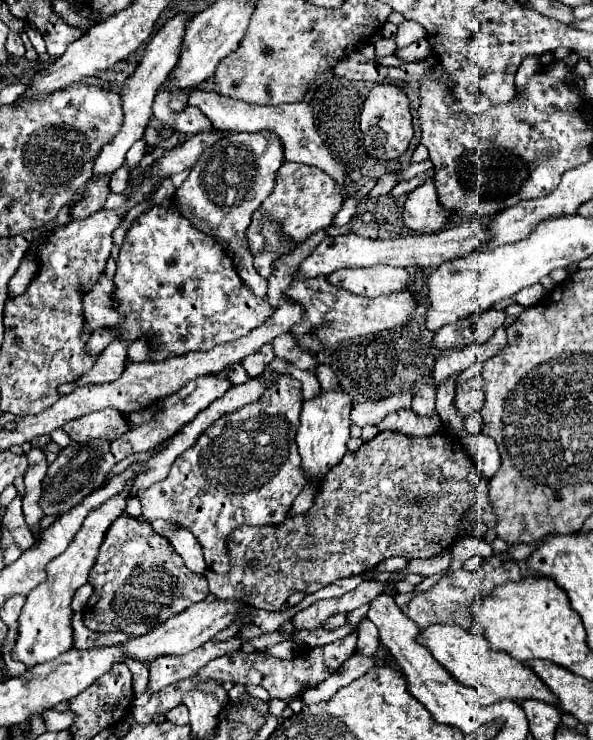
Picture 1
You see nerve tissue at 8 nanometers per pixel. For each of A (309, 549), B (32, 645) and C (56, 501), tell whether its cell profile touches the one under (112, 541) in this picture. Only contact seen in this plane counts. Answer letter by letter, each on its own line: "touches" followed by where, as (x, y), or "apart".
A: touches (207, 582)
B: touches (100, 544)
C: apart

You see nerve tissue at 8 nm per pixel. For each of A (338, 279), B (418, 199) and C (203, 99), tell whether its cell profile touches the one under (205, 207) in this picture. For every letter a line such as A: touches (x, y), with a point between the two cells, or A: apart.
A: apart
B: apart
C: touches (262, 131)

